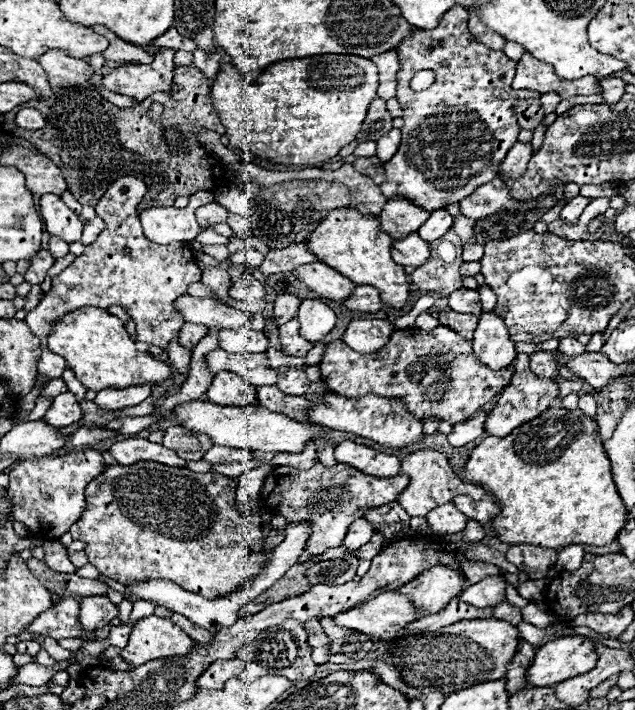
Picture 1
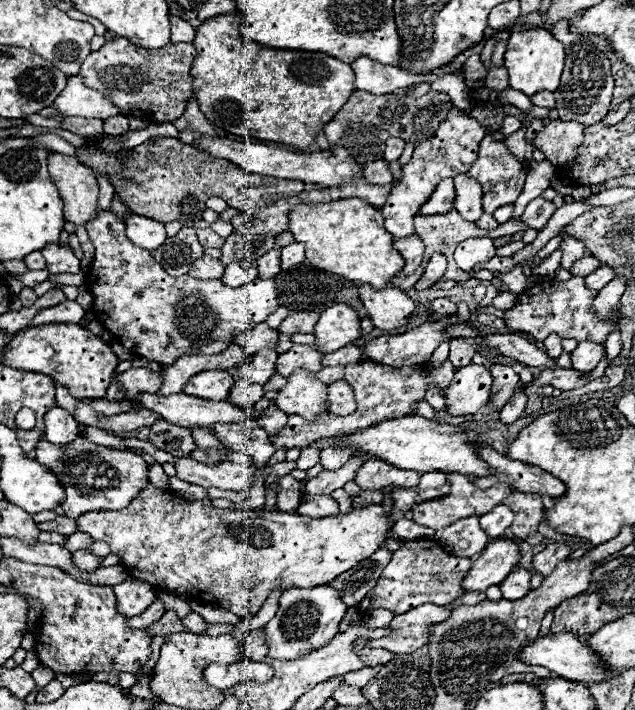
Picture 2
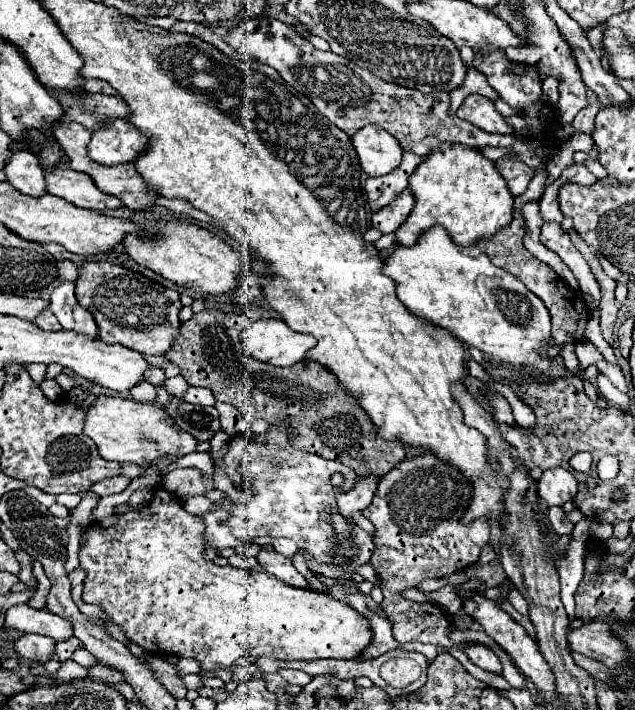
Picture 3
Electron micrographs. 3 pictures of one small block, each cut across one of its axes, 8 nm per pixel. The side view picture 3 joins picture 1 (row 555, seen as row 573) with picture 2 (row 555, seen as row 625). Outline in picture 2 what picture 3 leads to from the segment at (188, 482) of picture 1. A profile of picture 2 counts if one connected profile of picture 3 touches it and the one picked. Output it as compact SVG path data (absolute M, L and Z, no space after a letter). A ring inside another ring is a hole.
M152 484L146 486L144 490L138 492L138 496L130 502L130 506L126 510L94 510L94 512L88 512L80 518L76 518L76 526L78 526L78 532L84 532L88 536L92 536L92 540L100 540L100 542L106 542L112 550L112 554L118 554L120 556L120 562L128 568L128 572L134 576L134 578L140 578L142 582L148 582L152 584L158 592L174 592L174 594L182 594L182 596L188 596L190 600L196 600L200 604L212 604L212 606L222 606L222 608L228 608L230 612L238 614L238 616L250 616L250 614L256 614L264 602L268 600L268 596L274 592L274 590L290 590L292 586L296 588L308 588L308 586L320 586L324 582L330 582L332 578L340 576L342 572L350 570L352 566L356 566L356 562L360 562L362 558L368 558L368 554L374 554L388 538L388 530L390 526L394 524L394 520L390 516L384 514L382 506L368 506L368 508L356 508L348 514L336 514L336 516L328 516L328 518L308 518L308 516L300 516L300 514L290 514L290 512L280 512L280 510L226 510L226 508L214 508L212 506L212 500L210 498L204 498L204 500L192 500L192 502L184 502L180 496L168 492L168 490L160 490L160 488L154 488Z

